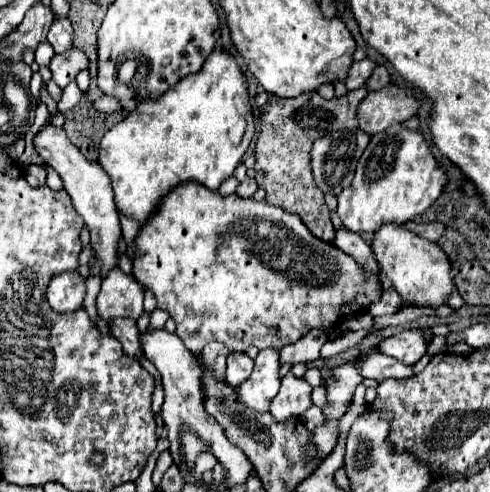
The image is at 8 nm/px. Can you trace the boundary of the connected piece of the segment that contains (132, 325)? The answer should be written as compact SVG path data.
M120 318L120 322L112 322L112 336L118 338L124 346L124 352L136 360L144 358L142 344L140 344L140 330L136 326L136 320Z

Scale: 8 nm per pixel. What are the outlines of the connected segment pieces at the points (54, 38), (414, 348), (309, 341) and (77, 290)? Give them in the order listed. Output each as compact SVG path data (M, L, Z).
M54 20L50 32L48 32L48 42L54 46L54 52L66 52L72 48L72 24L70 20Z
M404 330L400 334L380 340L376 348L378 348L378 352L412 366L416 360L420 360L426 354L428 344L420 330Z
M310 330L300 338L300 342L286 346L280 350L280 364L298 364L298 362L310 362L320 356L322 344L328 340L328 334L320 334L320 330Z
M62 272L54 276L48 284L46 298L54 312L74 312L84 304L84 278L74 272Z

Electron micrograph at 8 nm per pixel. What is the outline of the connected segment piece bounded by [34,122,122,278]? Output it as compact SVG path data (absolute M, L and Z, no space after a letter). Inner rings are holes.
M46 122L34 136L34 148L44 158L44 162L50 164L60 174L64 188L74 202L76 212L84 218L90 230L90 246L92 246L94 258L100 262L100 278L106 278L106 274L118 266L118 260L120 260L118 244L122 240L120 218L114 206L112 180L108 178L108 174L102 170L100 164L86 160L86 156L68 140L64 128L56 128L50 122Z

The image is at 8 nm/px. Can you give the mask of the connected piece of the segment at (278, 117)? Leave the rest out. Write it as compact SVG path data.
M358 88L348 92L346 96L326 100L318 92L304 92L296 98L280 98L276 94L262 94L266 100L260 102L260 134L256 140L256 182L260 188L266 190L266 202L272 206L278 206L290 214L298 214L302 222L308 226L308 230L326 242L332 242L332 220L330 220L330 210L324 204L324 194L322 190L314 184L312 180L312 168L310 168L310 146L316 138L322 138L334 130L344 130L344 128L356 128L356 106L360 104L364 92L368 88Z

